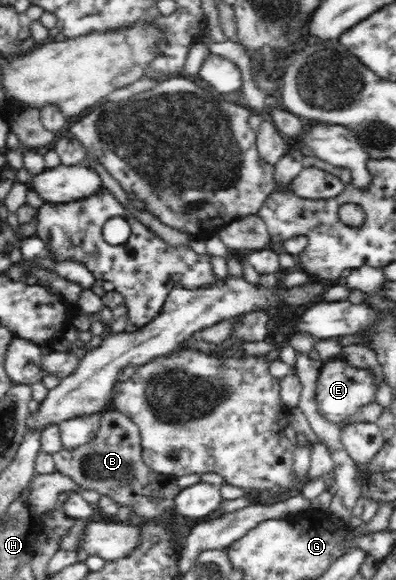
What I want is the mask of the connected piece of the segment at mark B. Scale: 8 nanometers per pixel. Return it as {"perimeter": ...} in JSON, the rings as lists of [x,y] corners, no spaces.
{"perimeter":[[[105,411],[102,414],[100,431],[87,444],[76,449],[61,449],[52,454],[54,465],[60,473],[66,473],[79,484],[81,490],[96,490],[101,495],[107,495],[117,501],[119,506],[133,507],[133,516],[136,520],[156,520],[166,512],[172,510],[174,496],[181,488],[177,486],[175,475],[159,475],[153,472],[143,460],[140,446],[140,428],[127,416],[115,411]]]}

